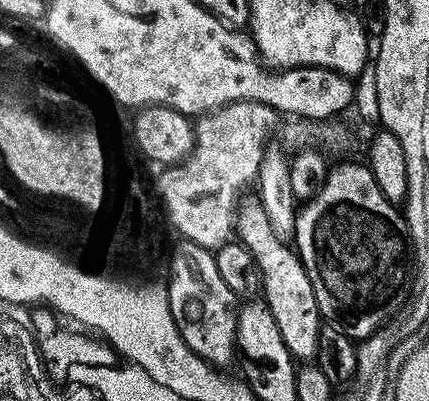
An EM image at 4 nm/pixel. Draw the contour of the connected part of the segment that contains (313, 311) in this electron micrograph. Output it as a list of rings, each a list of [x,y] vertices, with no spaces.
[[[260,198],[247,199],[235,211],[236,238],[250,251],[257,263],[260,272],[259,287],[261,291],[265,290],[263,298],[271,309],[275,322],[279,324],[283,345],[287,345],[294,360],[316,360],[323,316],[315,301],[315,289],[311,289],[311,277],[307,277],[307,269],[301,263],[301,256],[286,240],[279,237],[279,233],[275,233]]]

